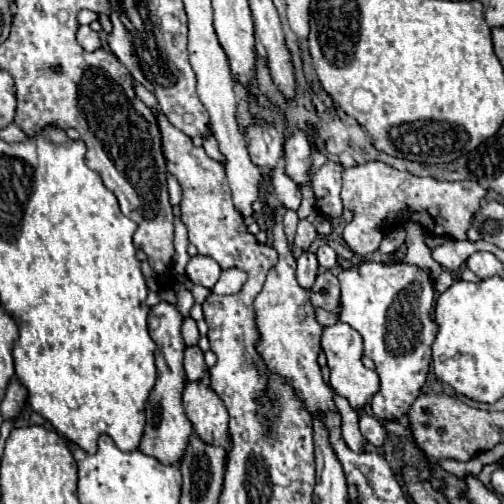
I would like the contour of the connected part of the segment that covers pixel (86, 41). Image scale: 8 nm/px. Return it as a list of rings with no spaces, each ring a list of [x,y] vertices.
[[[82,25],[78,29],[78,43],[82,45],[84,51],[96,51],[96,49],[102,49],[102,41],[98,37],[96,31],[92,31],[88,25]]]

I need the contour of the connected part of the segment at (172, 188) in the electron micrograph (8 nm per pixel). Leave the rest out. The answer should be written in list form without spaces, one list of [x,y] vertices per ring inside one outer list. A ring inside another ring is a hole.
[[[168,173],[168,193],[170,193],[170,203],[172,205],[178,205],[180,203],[180,197],[182,197],[182,189],[180,189],[176,177],[170,175],[170,173]]]

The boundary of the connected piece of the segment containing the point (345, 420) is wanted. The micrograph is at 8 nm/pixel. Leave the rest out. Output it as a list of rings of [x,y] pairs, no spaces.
[[[334,393],[334,401],[342,413],[342,437],[344,437],[346,445],[354,453],[362,453],[366,449],[366,439],[358,429],[358,413],[354,413],[350,409],[350,405],[348,405],[348,401],[344,401],[344,397],[336,397],[336,393]]]

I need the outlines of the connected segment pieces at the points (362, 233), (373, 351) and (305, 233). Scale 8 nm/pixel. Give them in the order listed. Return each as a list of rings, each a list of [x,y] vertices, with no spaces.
[[[382,161],[360,163],[344,169],[342,201],[352,211],[352,221],[344,227],[344,241],[354,253],[368,255],[376,251],[388,229],[406,227],[408,221],[424,229],[424,215],[432,221],[432,229],[424,229],[426,233],[464,241],[468,225],[484,197],[486,189],[476,181],[438,181],[434,177],[416,177],[408,171],[398,171]]]
[[[358,263],[352,269],[338,273],[342,295],[340,295],[340,321],[352,325],[364,339],[364,355],[370,357],[380,375],[380,393],[372,397],[372,411],[378,419],[394,421],[404,417],[404,409],[420,395],[420,387],[426,381],[428,365],[432,359],[432,341],[436,337],[436,321],[432,319],[434,307],[434,287],[430,287],[430,277],[416,265],[382,265],[382,263]]]
[[[306,219],[300,221],[300,223],[298,223],[298,231],[296,231],[296,241],[294,241],[294,245],[296,245],[298,249],[306,251],[314,239],[316,239],[316,229],[314,229],[314,225],[312,225],[310,221],[306,221]]]

